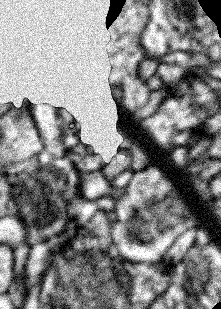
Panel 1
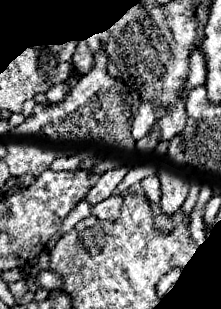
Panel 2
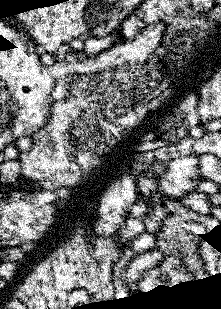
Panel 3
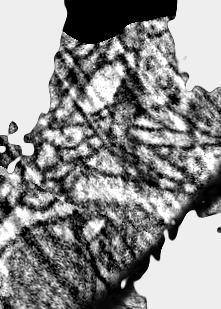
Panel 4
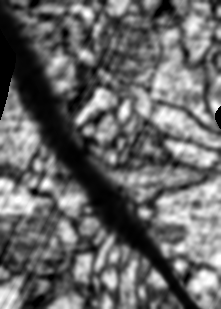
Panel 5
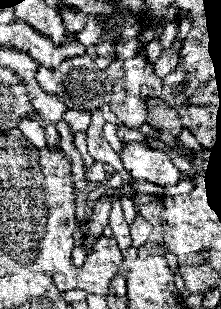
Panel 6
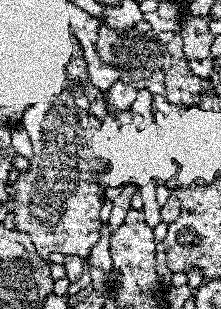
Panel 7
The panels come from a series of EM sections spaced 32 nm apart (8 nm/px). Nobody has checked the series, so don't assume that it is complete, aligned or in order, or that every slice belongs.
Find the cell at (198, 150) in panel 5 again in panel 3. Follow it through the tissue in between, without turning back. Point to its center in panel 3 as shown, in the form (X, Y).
(118, 193)

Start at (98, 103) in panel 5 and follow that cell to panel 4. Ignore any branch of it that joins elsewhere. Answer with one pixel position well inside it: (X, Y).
(46, 157)

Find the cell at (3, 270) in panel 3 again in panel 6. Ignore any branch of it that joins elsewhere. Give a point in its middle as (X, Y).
(214, 298)

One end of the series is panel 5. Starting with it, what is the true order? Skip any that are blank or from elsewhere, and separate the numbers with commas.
5, 1, 7, 4, 6, 2, 3

